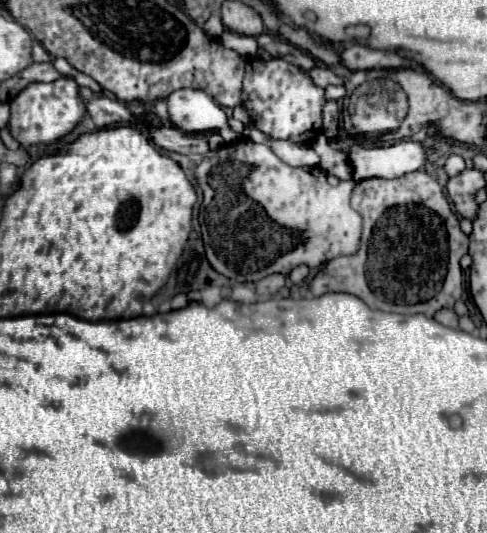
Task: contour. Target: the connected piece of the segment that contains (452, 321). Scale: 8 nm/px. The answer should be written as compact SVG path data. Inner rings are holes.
M447 308L439 310L439 312L435 314L435 320L437 320L439 324L443 324L443 326L449 326L449 328L457 328L457 326L459 326L459 316L457 316L453 310L447 310Z

